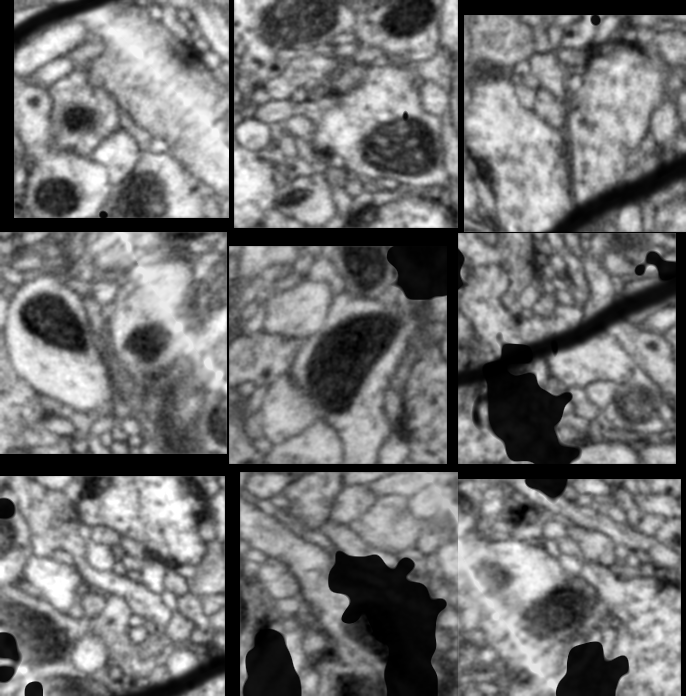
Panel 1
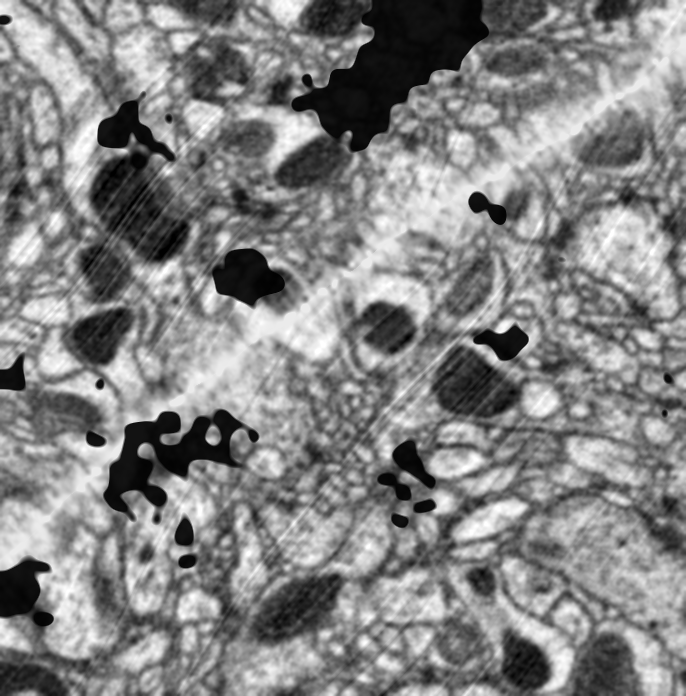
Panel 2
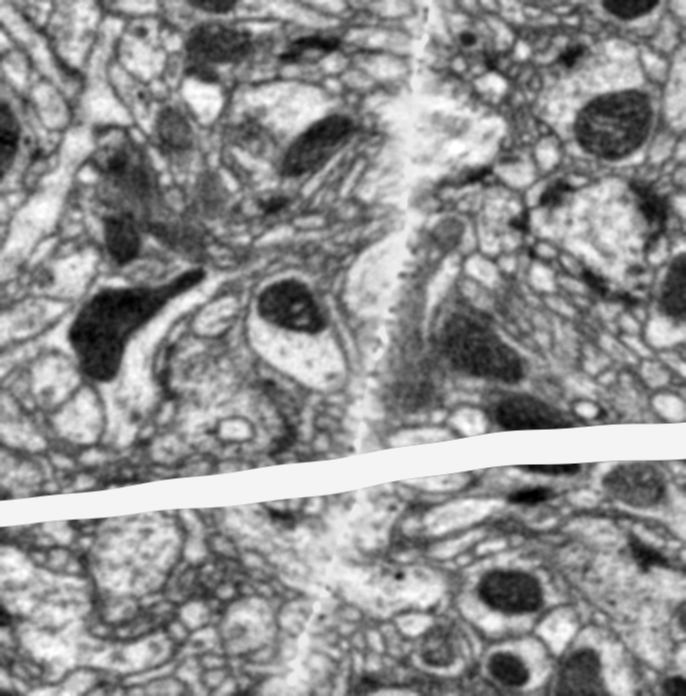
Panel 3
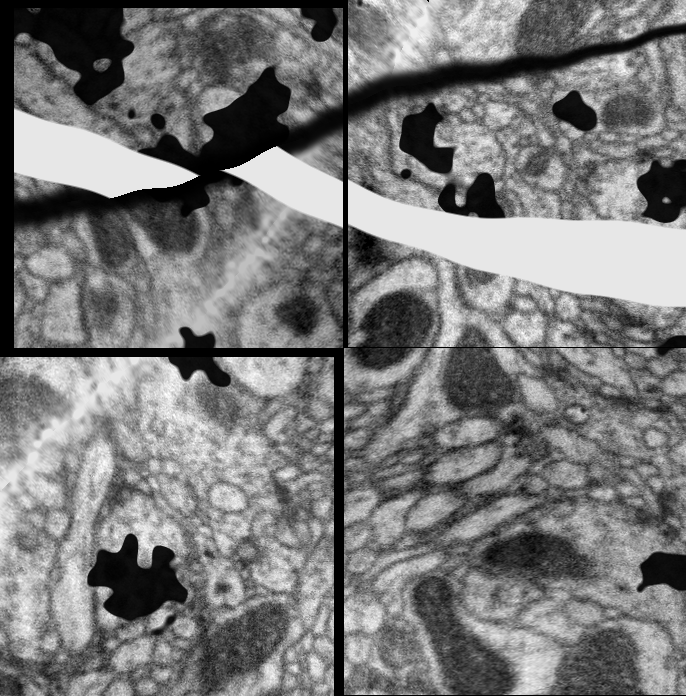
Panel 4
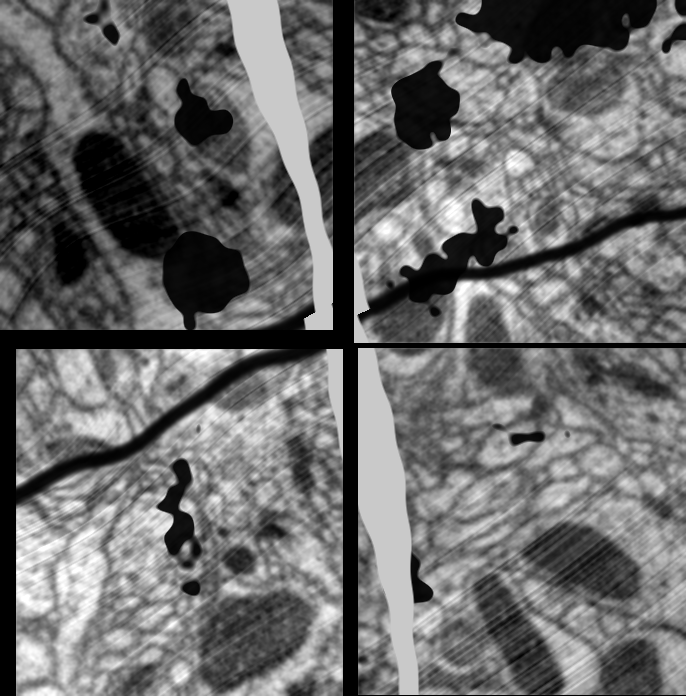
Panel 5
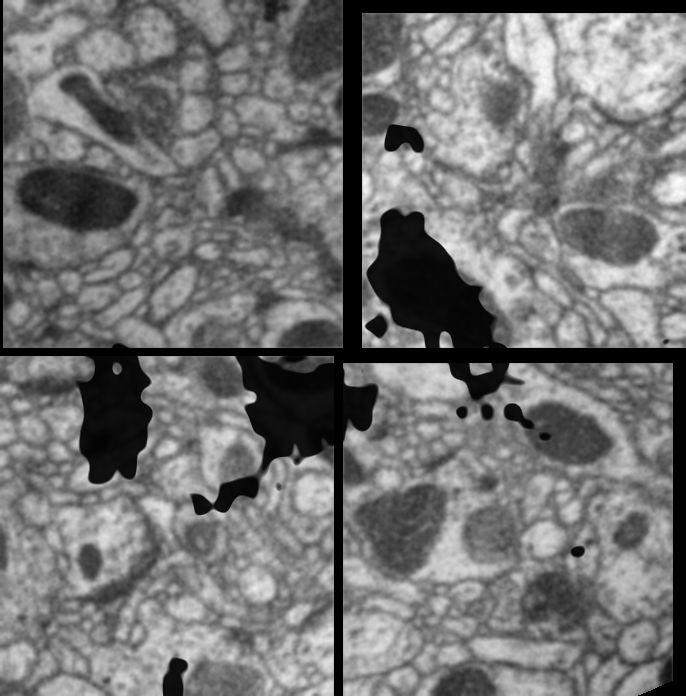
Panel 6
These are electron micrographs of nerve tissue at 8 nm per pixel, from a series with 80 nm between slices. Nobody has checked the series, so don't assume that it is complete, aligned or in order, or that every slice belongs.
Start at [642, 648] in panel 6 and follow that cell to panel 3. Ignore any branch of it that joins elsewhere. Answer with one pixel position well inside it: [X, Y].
[98, 107]

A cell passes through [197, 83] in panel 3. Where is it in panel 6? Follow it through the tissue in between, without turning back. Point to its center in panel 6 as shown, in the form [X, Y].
[549, 538]

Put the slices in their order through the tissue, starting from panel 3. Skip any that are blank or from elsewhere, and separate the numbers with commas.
3, 1, 2, 4, 5, 6

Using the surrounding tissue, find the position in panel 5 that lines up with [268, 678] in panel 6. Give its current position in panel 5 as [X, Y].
[542, 88]

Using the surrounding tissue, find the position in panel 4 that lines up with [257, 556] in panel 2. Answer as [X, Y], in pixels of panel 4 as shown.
[225, 579]

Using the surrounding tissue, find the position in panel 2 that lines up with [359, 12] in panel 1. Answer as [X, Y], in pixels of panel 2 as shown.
[560, 2]

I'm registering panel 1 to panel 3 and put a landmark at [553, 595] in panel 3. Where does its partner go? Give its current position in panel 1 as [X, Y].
[116, 120]

